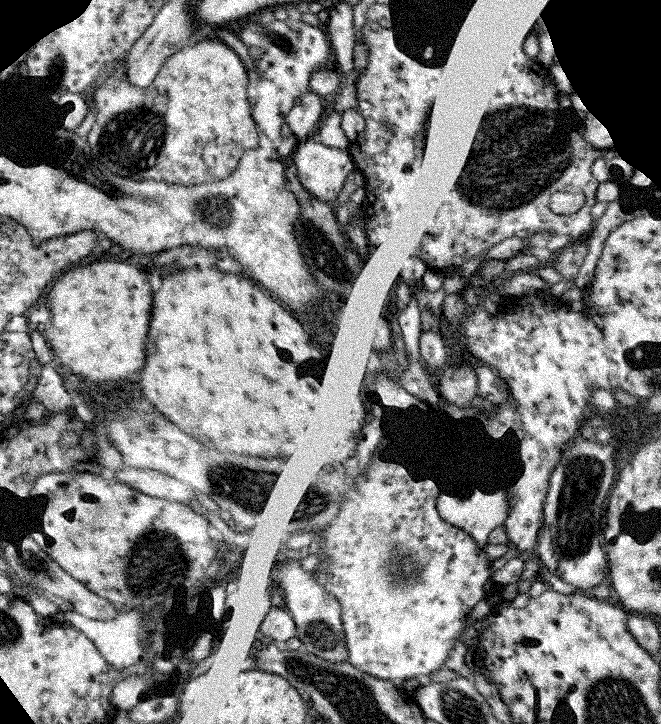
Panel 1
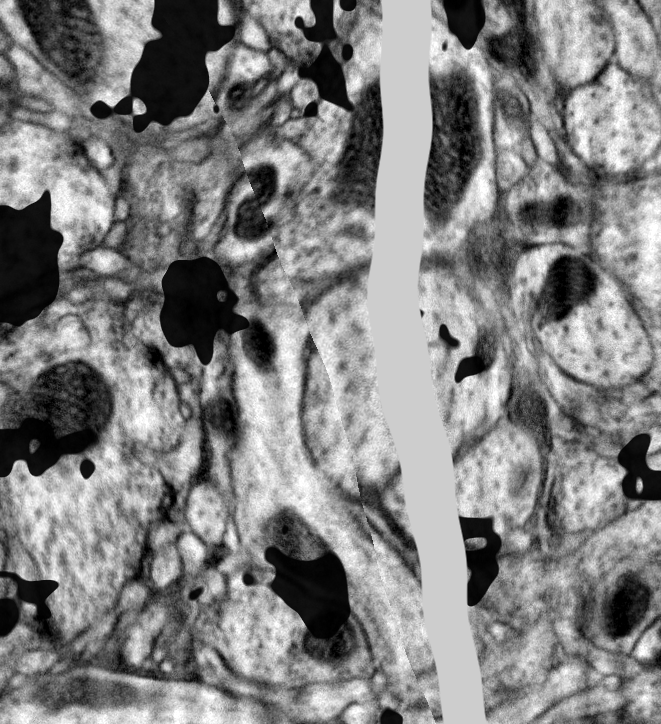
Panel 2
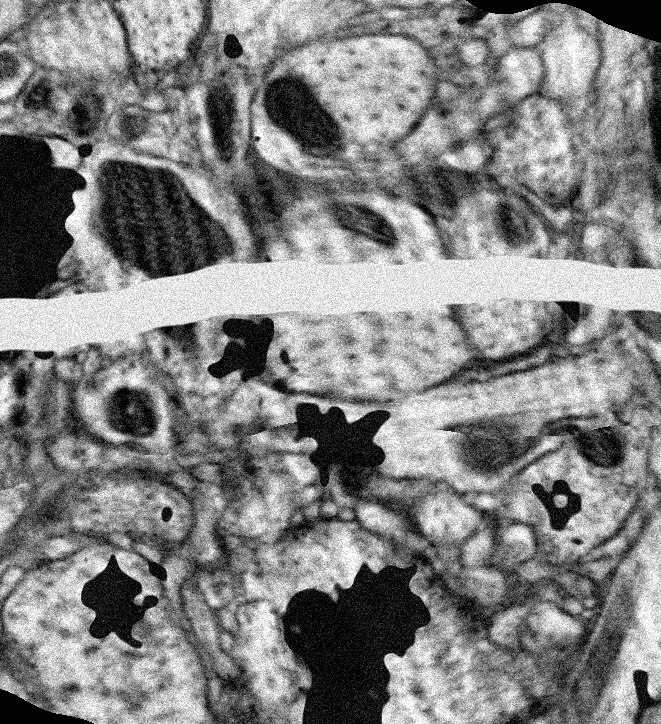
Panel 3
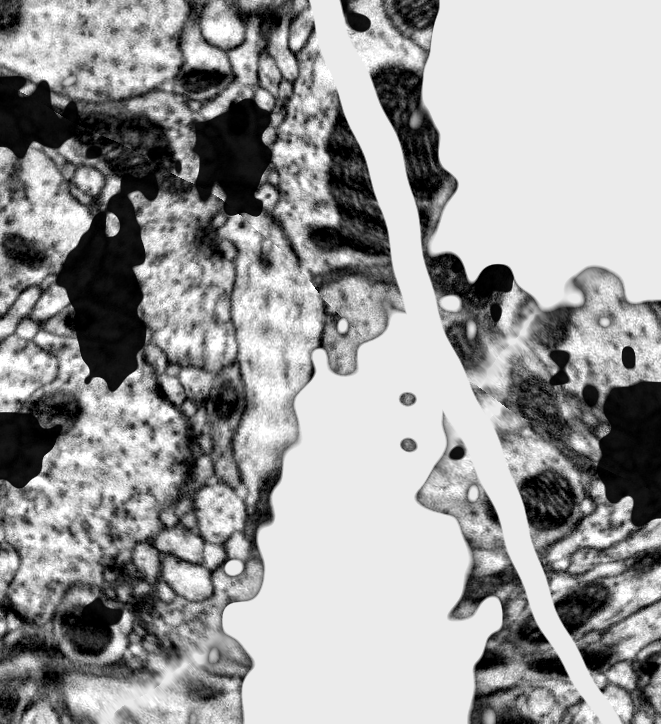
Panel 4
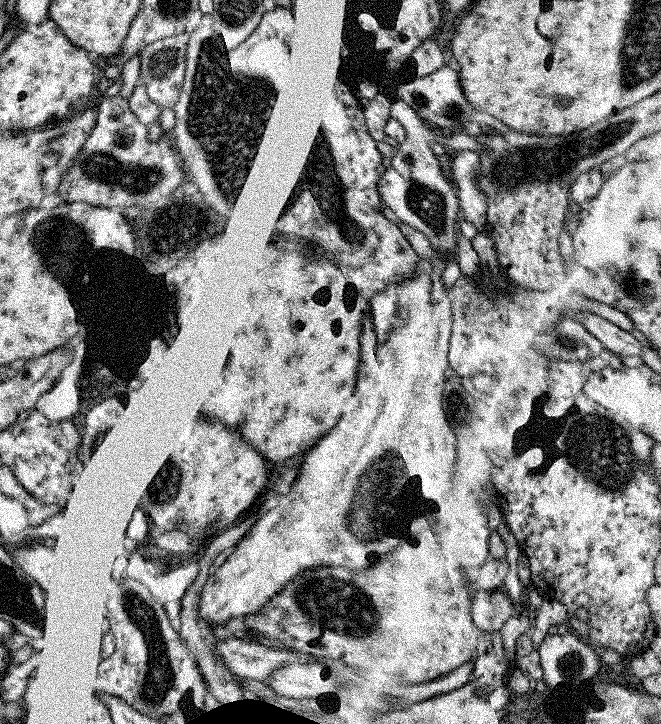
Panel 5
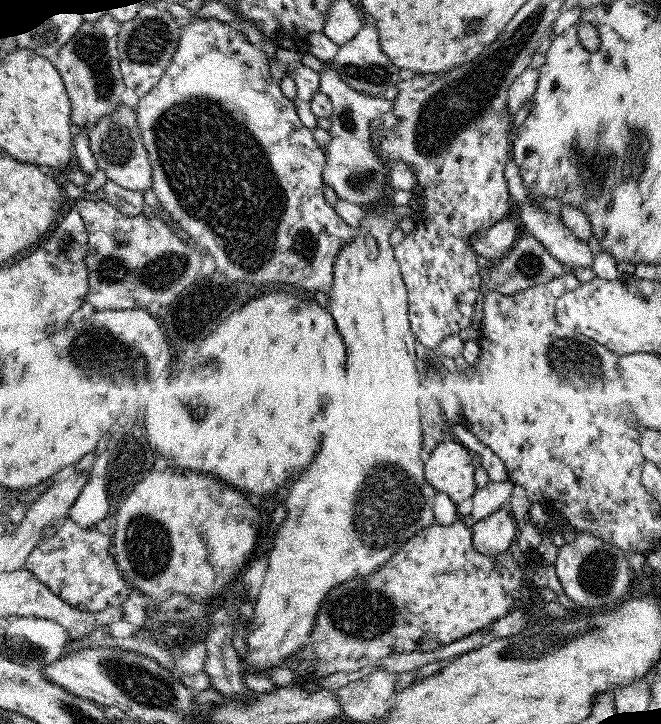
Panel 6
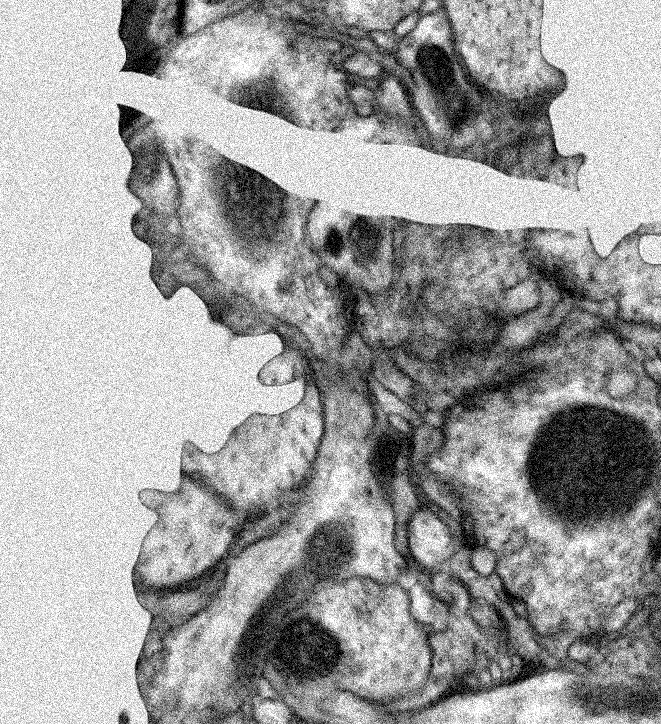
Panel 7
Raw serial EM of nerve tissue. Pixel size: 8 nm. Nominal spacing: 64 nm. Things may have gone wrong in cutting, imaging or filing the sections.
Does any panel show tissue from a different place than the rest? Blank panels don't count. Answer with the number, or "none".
none

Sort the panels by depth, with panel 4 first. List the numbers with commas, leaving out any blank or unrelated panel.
4, 6, 5, 3, 2, 7, 1

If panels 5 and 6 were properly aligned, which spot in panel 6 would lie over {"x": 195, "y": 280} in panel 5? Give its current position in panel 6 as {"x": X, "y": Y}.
{"x": 230, "y": 356}

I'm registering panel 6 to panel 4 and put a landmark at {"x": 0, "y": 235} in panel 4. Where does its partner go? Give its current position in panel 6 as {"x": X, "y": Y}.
{"x": 618, "y": 106}

